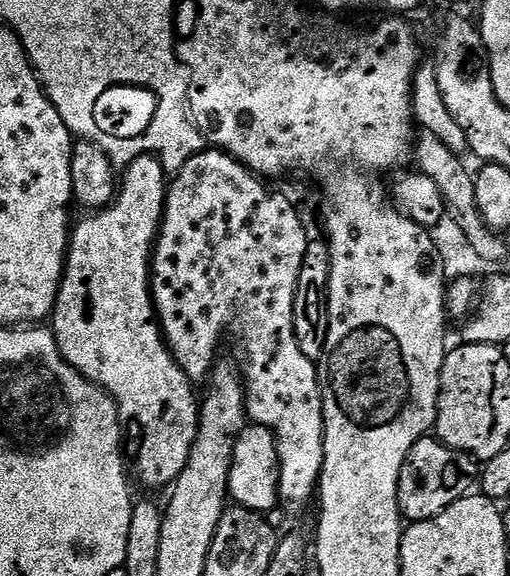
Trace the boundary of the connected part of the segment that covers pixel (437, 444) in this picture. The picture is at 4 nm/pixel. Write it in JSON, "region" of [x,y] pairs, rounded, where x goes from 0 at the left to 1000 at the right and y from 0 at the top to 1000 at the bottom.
{"region":[[[853,757],[827,759],[808,776],[804,797],[786,814],[784,839],[778,842],[780,884],[798,906],[835,905],[880,880],[886,872],[916,861],[939,825],[939,802],[922,788],[869,771]]]}

